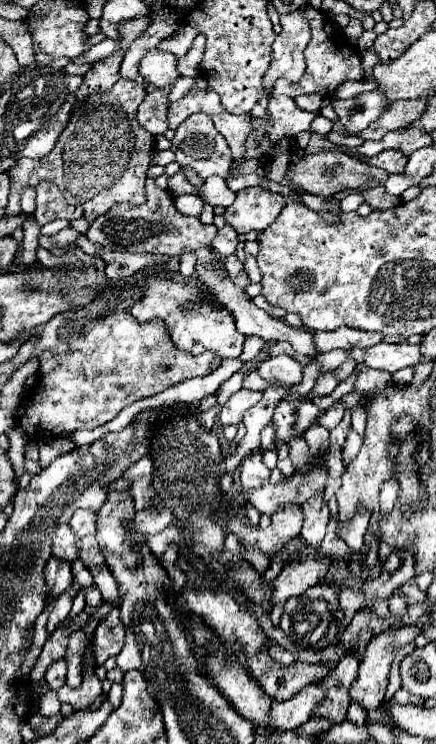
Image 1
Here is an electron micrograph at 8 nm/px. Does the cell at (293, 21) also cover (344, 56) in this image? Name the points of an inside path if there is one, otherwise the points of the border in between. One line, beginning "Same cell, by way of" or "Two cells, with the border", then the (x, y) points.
Two cells, with the border (281, 79), (300, 80), (306, 68), (304, 51), (310, 42), (311, 31), (305, 18), (304, 6)

